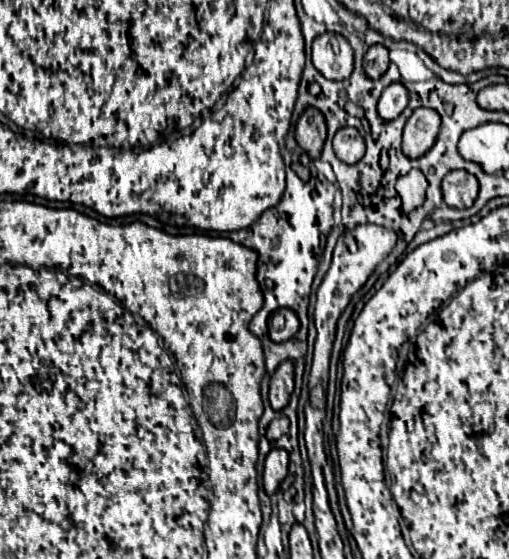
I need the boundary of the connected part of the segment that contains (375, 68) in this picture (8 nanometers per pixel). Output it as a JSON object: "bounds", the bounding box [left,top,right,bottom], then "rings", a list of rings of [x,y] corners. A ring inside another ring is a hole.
{"bounds":[364,44,390,80],"rings":[[[380,44],[368,48],[368,52],[364,54],[364,70],[372,80],[380,78],[388,70],[388,64],[390,60],[386,58],[386,48]]]}

